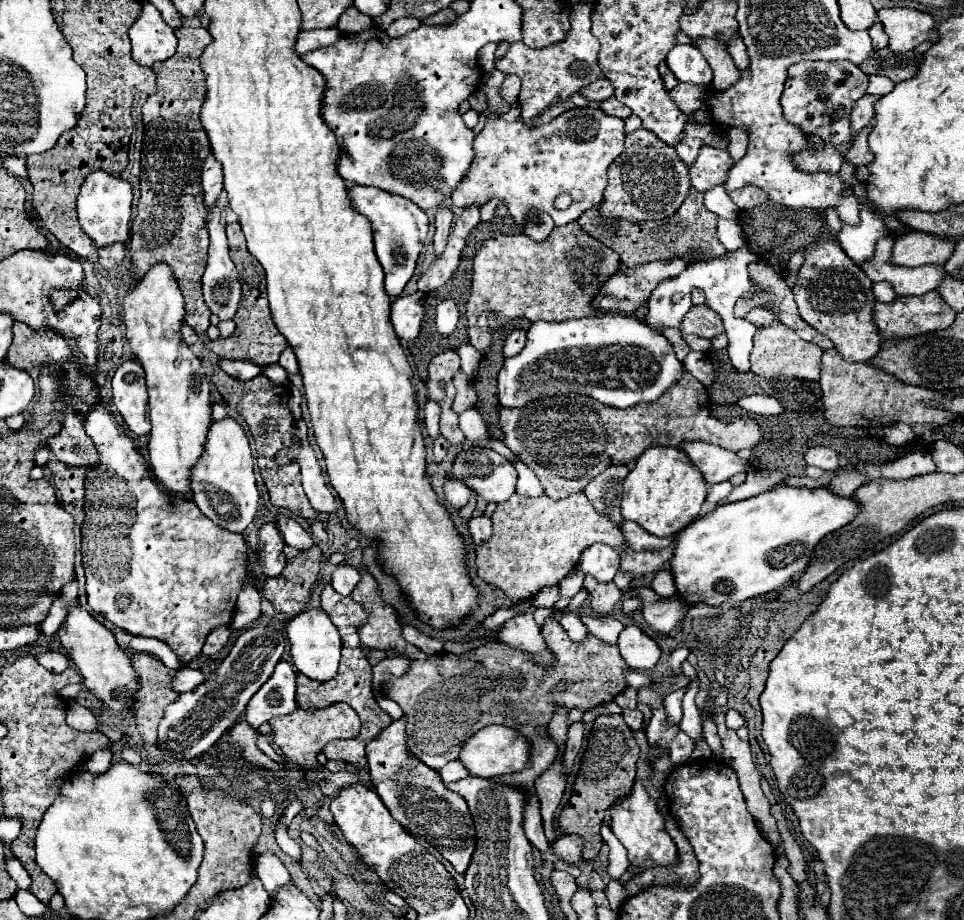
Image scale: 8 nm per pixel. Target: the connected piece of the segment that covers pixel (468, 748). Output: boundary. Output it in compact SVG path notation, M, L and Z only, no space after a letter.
M488 726L476 732L472 738L468 738L468 742L464 742L458 760L472 776L494 778L522 770L524 764L528 762L528 756L530 756L530 744L528 740L524 740L524 736L520 736L514 730L508 730L506 726Z

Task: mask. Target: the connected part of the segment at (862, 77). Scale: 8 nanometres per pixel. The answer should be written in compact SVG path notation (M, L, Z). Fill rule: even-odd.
M848 60L832 62L798 62L790 66L786 88L780 104L788 122L800 126L806 134L816 134L832 146L840 146L852 140L850 110L852 104L866 94L868 76Z

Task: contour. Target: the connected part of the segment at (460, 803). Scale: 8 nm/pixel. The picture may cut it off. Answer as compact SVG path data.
M404 718L392 722L386 730L382 730L380 736L366 746L366 756L372 784L390 810L392 818L402 822L402 826L416 838L432 844L456 868L458 874L464 874L476 850L476 832L470 810L460 794L448 790L440 782L436 770L424 766L424 762L408 754Z

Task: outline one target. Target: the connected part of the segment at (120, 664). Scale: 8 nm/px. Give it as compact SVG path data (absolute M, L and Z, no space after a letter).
M72 604L68 606L68 616L58 630L58 638L66 654L74 660L78 672L82 674L84 688L94 692L96 698L100 698L108 708L116 712L132 708L134 694L138 690L136 672L132 670L130 658L116 644L114 634L106 626L102 626L94 616L90 616L80 604Z

